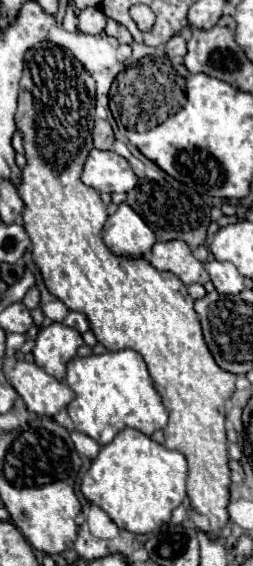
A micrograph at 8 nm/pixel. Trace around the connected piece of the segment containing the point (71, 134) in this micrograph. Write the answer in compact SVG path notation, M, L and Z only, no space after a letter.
M40 42L36 44L34 48L30 48L24 56L26 60L26 66L24 66L24 76L20 80L20 96L18 96L18 110L16 110L16 128L24 134L24 156L26 156L26 166L22 168L22 180L18 184L18 194L24 202L24 212L22 212L22 218L24 218L24 228L32 240L32 258L36 262L36 266L40 268L42 272L42 278L46 282L46 288L50 290L52 296L56 296L58 300L62 300L70 310L76 310L76 312L82 312L88 322L90 322L90 328L94 332L94 336L98 338L100 344L104 344L106 350L124 350L124 348L130 348L130 350L136 350L144 360L146 360L146 366L148 366L148 372L154 380L154 386L158 390L158 394L162 396L164 400L164 406L170 414L170 420L164 428L164 436L166 436L166 442L164 446L168 450L178 450L186 456L188 460L188 498L190 498L190 504L194 508L196 514L204 514L208 516L210 520L210 532L206 532L206 536L210 540L218 540L224 526L228 524L228 502L230 502L230 466L228 466L228 444L226 444L226 428L224 428L224 422L226 422L226 400L234 394L236 390L236 374L228 372L228 370L222 370L216 360L212 358L206 342L204 342L204 336L202 336L202 328L200 328L200 320L194 312L194 300L188 296L186 292L186 286L180 282L180 278L176 278L174 274L168 274L168 272L158 272L148 260L144 258L136 258L136 260L126 260L126 258L120 258L116 254L112 254L102 238L100 238L100 230L106 222L106 208L98 196L96 190L92 190L90 186L84 186L80 176L82 176L82 168L84 168L84 162L86 162L86 156L88 152L94 148L92 146L92 128L94 128L94 94L96 94L96 82L94 78L82 68L82 64L62 46L56 46L52 42Z

